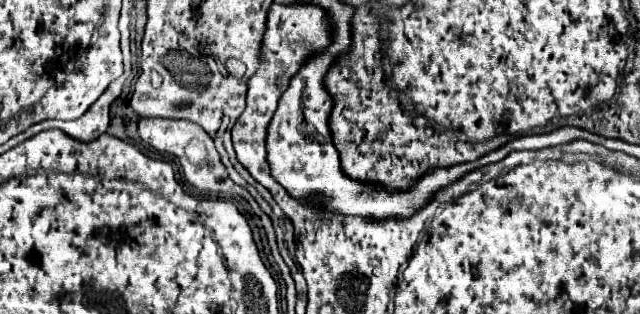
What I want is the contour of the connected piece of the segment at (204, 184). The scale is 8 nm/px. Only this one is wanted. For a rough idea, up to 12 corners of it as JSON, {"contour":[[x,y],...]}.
{"contour":[[140,118],[140,138],[174,154],[198,190],[244,196],[282,260],[270,218],[228,178],[212,138],[188,120]]}

